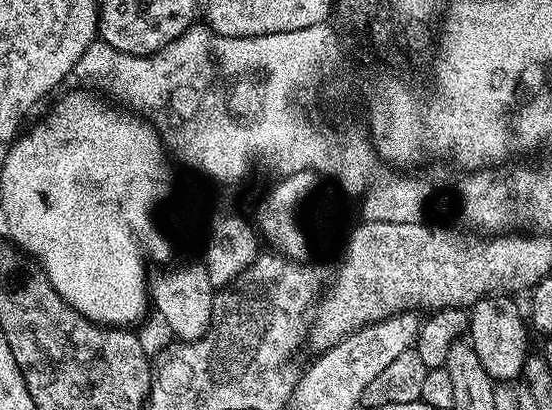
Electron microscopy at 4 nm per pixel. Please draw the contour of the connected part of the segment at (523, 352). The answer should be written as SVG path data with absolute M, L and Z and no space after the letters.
M505 293L486 295L478 303L473 304L469 317L468 342L473 344L475 353L479 353L483 369L487 369L487 373L495 381L518 378L524 372L525 360L531 354L530 328L527 326L526 316L525 319L521 316L521 311L513 299L516 298Z

